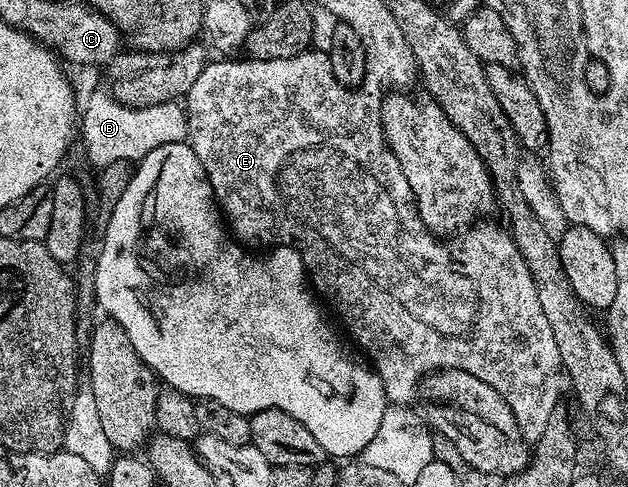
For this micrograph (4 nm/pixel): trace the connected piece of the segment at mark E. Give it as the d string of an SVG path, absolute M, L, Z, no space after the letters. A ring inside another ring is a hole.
M307 50L298 53L296 57L276 58L274 61L251 58L236 59L240 58L216 58L213 64L212 61L205 63L202 74L198 74L198 79L194 82L194 86L190 86L186 97L188 140L194 154L198 154L198 158L206 170L212 193L216 195L216 203L226 217L227 227L233 237L245 246L253 246L252 244L294 245L296 251L300 253L305 273L315 295L322 300L324 296L325 302L336 311L337 318L344 323L345 330L356 339L357 346L368 355L367 363L372 371L378 374L392 404L404 404L406 400L404 396L410 395L415 388L417 391L418 381L425 374L441 368L461 368L474 374L474 378L482 378L482 382L486 382L486 386L494 386L494 390L498 390L498 394L502 394L502 398L506 398L506 402L518 422L518 430L524 435L524 439L529 442L535 441L536 437L542 434L542 430L546 430L546 422L550 422L554 410L561 403L562 365L558 354L558 342L554 342L554 334L550 331L550 322L546 322L546 314L542 314L542 302L538 302L538 290L534 290L534 278L530 274L518 246L514 246L511 235L501 225L500 229L496 224L480 224L481 222L473 223L467 230L445 240L433 236L425 228L416 209L416 200L412 196L410 182L406 182L406 174L402 174L402 166L398 166L398 158L394 158L394 154L388 149L387 142L384 141L384 127L380 121L381 104L372 104L372 100L370 100L372 92L374 92L374 98L382 96L382 93L378 91L380 72L372 72L372 76L364 76L363 84L355 90L349 90L334 78L330 58L327 51L324 50ZM350 256L446 256L448 268L454 274L466 278L474 286L474 306L470 312L470 320L466 324L462 324L460 328L454 328L452 332L440 330L438 326L432 326L432 324L420 320L414 312L410 312L404 306L404 302L396 294L392 294L386 286L382 286L370 272L366 272L366 268L360 262L352 260Z

